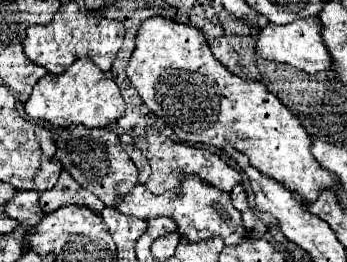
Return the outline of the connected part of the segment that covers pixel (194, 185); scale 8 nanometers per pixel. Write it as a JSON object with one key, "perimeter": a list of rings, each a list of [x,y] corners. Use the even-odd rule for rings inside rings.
{"perimeter":[[[186,177],[182,183],[184,185],[182,185],[180,193],[168,191],[164,195],[152,195],[146,187],[136,185],[126,197],[120,197],[120,201],[116,201],[118,203],[116,207],[120,213],[132,215],[138,219],[170,217],[178,223],[178,233],[186,241],[222,237],[226,245],[240,245],[240,241],[246,237],[246,233],[244,233],[244,227],[240,225],[240,213],[230,203],[230,195],[218,191],[212,185],[202,183],[196,177]]]}

